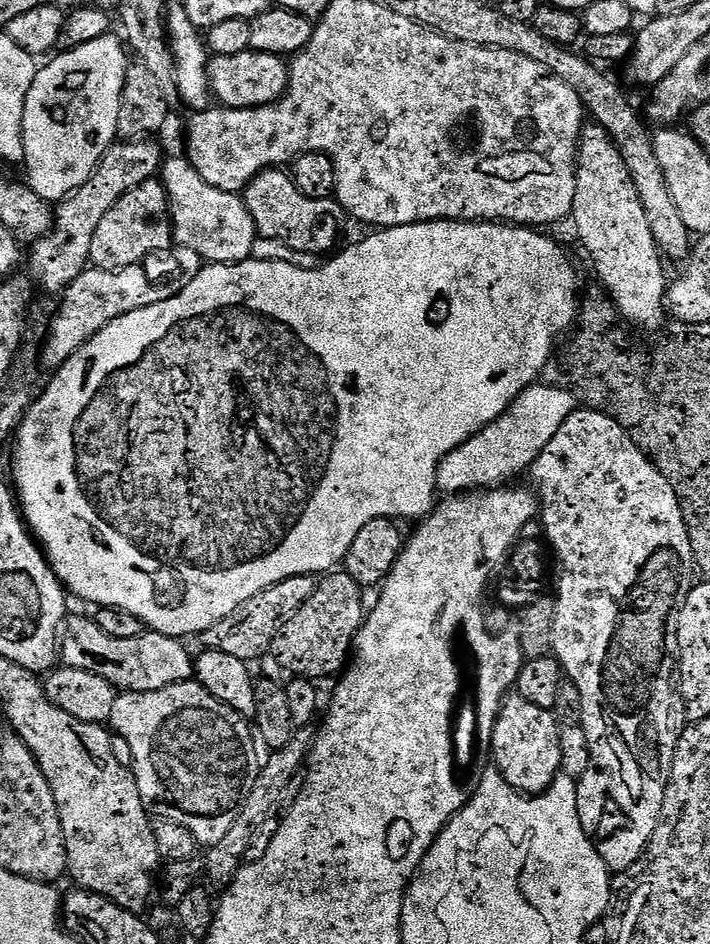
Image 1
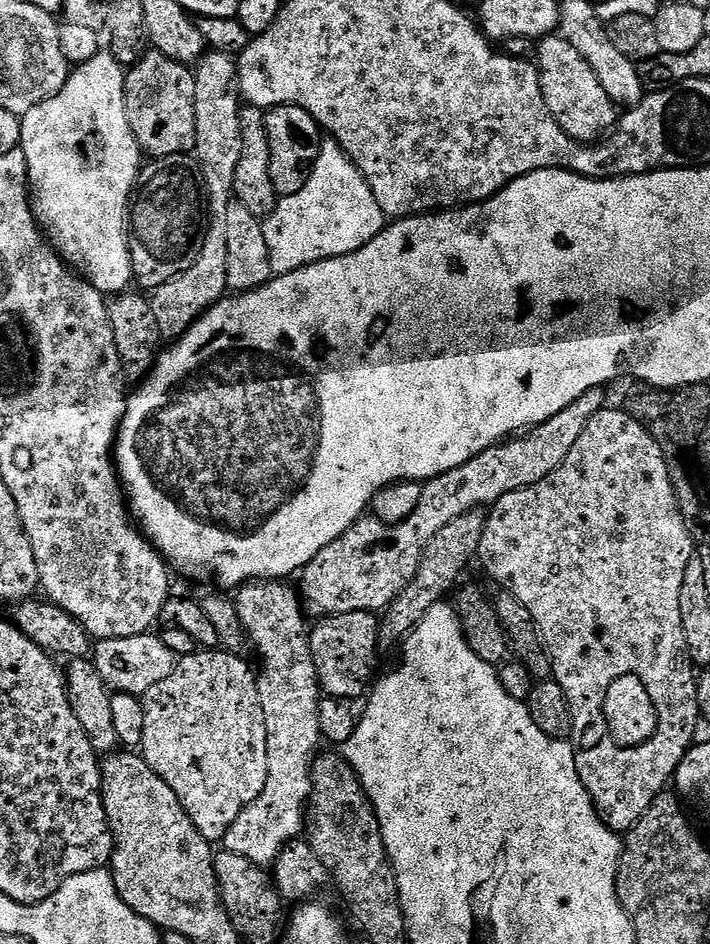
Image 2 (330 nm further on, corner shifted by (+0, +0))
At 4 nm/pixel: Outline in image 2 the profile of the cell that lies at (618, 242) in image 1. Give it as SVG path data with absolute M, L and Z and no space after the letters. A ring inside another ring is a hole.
M560 34L544 37L539 41L538 48L542 92L549 110L564 127L566 134L581 142L596 142L607 137L617 127L618 106L610 98L610 94L606 94L590 62L586 62L586 58L582 58L582 54L578 54L578 50L574 50L574 46L570 46L570 42Z

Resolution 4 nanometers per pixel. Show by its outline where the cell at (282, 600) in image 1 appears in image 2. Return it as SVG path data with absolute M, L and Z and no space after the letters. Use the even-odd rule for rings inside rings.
M591 388L578 402L566 406L562 414L554 414L545 424L502 440L470 458L470 462L427 481L418 510L414 510L410 518L387 524L368 514L350 525L302 569L298 592L305 613L315 618L351 612L383 613L412 581L430 538L434 538L442 526L450 526L454 518L497 504L506 494L534 486L554 474L554 470L566 462L566 454L574 450L574 442L578 442L590 418L605 408L604 394L604 388Z

